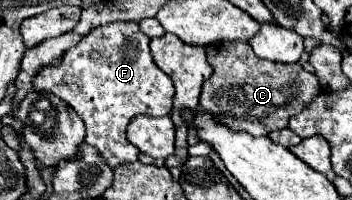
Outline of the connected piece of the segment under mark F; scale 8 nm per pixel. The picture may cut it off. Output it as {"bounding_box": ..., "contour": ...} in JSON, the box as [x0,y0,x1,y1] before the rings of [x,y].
{"bounding_box":[33,22,173,168],"contour":[[[111,22],[107,26],[99,26],[91,30],[87,36],[81,38],[79,44],[75,44],[71,50],[65,52],[63,62],[59,66],[45,66],[41,72],[33,78],[33,90],[45,90],[53,92],[81,116],[81,120],[87,126],[87,138],[85,142],[99,148],[103,158],[109,162],[111,168],[119,166],[121,162],[135,162],[139,158],[137,146],[133,146],[127,140],[127,124],[137,114],[149,114],[149,116],[167,116],[173,108],[173,82],[163,70],[159,70],[153,62],[151,50],[149,50],[149,38],[139,30],[137,22]]]}

